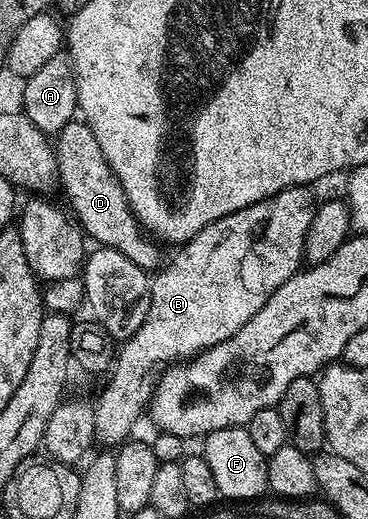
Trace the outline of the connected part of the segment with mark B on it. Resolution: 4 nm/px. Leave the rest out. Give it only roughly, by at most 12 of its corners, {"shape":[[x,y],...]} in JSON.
{"shape":[[286,188],[198,232],[94,397],[118,446],[150,368],[233,338],[304,263],[317,199]]}

